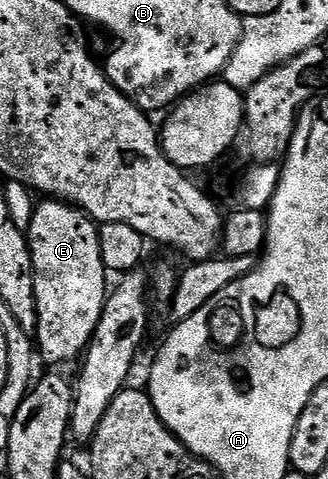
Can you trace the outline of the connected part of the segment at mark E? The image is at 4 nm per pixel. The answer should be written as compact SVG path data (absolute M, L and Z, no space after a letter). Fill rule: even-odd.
M46 198L41 202L35 203L34 217L30 223L28 229L28 239L30 241L30 253L32 254L32 266L34 267L34 273L36 274L36 310L38 311L38 331L36 333L36 348L40 353L41 359L43 358L50 363L50 366L58 366L54 364L62 364L64 362L70 362L74 359L77 361L86 349L90 347L90 340L94 337L94 331L96 326L100 322L102 317L102 311L106 305L106 297L108 295L108 284L106 288L106 279L108 279L108 273L104 262L102 261L102 247L100 246L100 238L98 233L100 231L99 225L95 221L91 220L85 212L74 207L73 204L66 203L65 200L59 200L57 198Z

